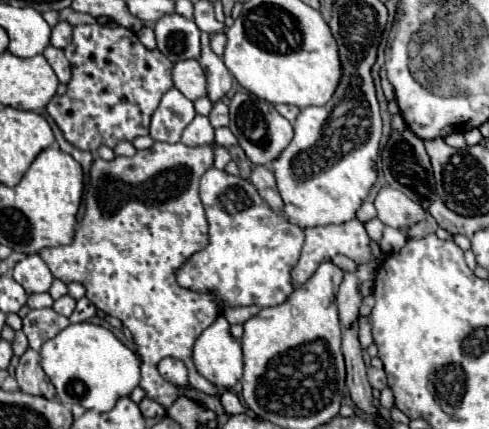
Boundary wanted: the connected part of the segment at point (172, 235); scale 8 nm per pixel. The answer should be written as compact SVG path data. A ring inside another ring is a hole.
M155 142L149 150L137 150L133 156L115 156L111 162L95 158L89 170L89 190L85 196L85 216L75 230L75 238L67 246L45 248L39 256L49 266L51 274L65 282L79 282L87 290L87 298L109 316L115 316L129 328L135 340L135 352L141 360L141 388L147 398L159 402L163 408L169 408L175 402L177 394L167 394L163 388L163 378L157 374L157 362L171 356L183 360L189 368L189 382L193 388L217 396L217 388L205 380L193 366L191 350L199 334L213 324L213 320L221 314L219 304L209 294L197 294L181 288L175 282L175 270L197 250L207 244L207 220L203 212L203 204L195 188L199 178L213 166L213 144L187 148L181 142L167 144Z

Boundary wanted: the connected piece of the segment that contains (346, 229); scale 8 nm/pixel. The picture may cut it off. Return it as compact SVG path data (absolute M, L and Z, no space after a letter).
M349 220L339 226L315 226L305 230L305 244L301 258L297 266L293 268L293 282L295 284L305 284L315 270L325 262L331 260L335 254L345 254L355 262L369 262L371 260L371 248L369 248L369 236L365 232L365 226L359 220Z

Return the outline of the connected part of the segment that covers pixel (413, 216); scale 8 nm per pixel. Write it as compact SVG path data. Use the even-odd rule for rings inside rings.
M387 184L377 192L375 208L383 224L399 230L425 218L425 210L419 204L413 204L413 200L409 200L401 190L395 190Z

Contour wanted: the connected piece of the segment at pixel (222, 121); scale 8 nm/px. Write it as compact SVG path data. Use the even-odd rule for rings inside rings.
M221 100L213 106L211 114L209 114L209 120L213 124L213 128L221 128L221 126L229 126L229 108L227 104L223 104Z

